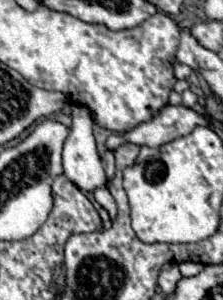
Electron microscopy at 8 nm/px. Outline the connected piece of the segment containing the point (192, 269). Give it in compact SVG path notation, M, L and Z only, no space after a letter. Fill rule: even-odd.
M187 261L178 264L178 268L184 277L193 277L199 274L203 268L203 264Z

